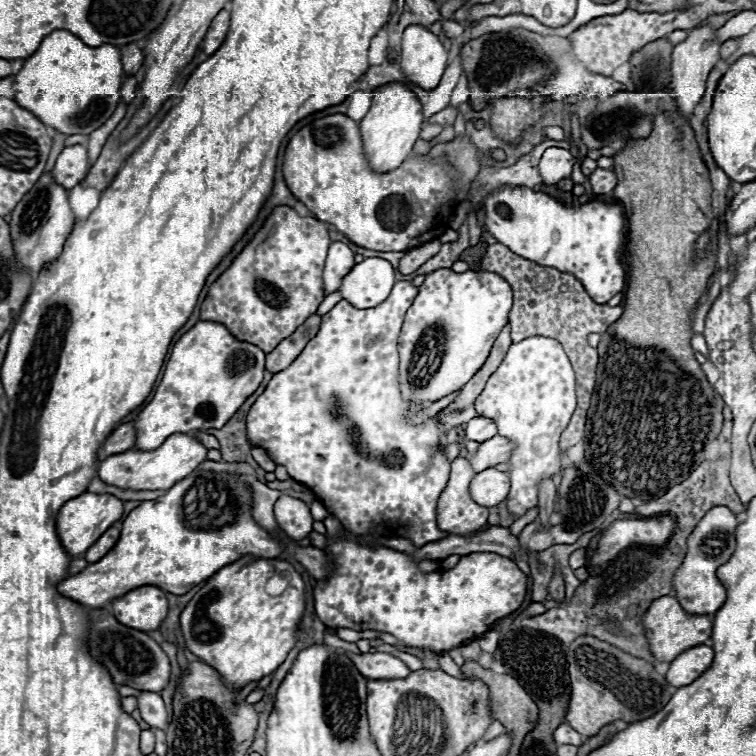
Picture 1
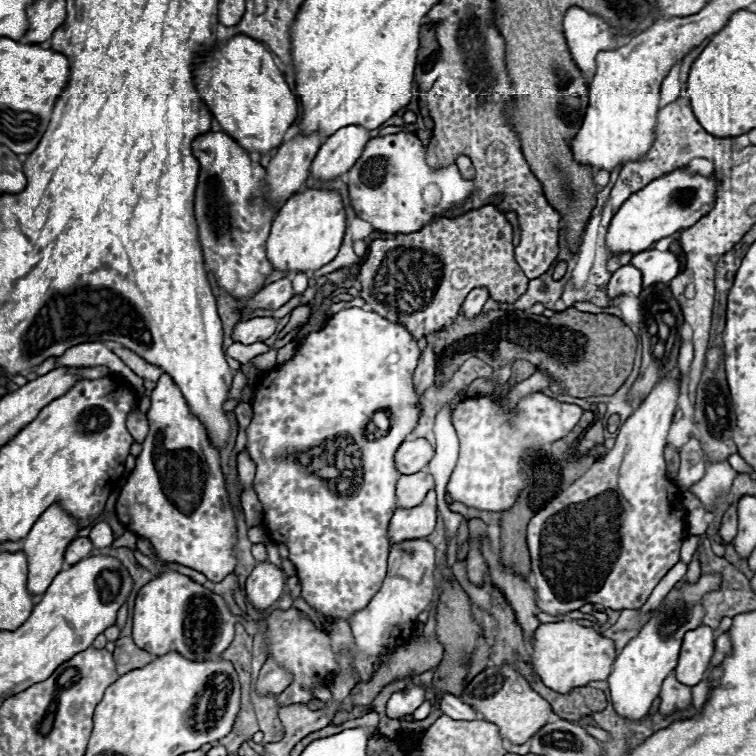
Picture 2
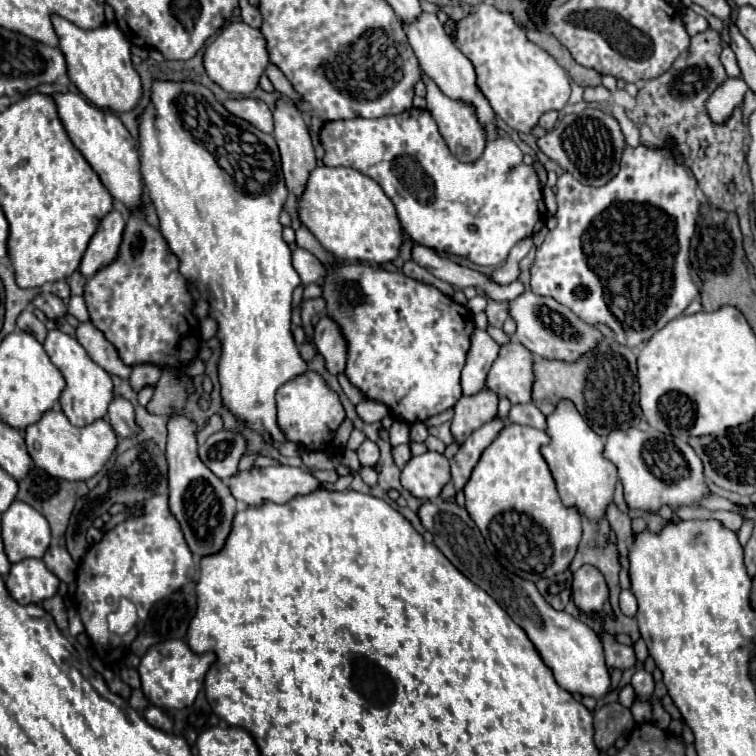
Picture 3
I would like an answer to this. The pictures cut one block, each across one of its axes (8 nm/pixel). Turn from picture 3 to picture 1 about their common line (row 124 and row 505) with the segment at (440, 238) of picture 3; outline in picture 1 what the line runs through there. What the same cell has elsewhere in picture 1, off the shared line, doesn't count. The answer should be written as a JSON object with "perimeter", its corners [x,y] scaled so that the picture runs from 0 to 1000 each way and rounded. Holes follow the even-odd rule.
{"perimeter":[[[524,373],[516,392],[500,402],[497,407],[468,407],[463,399],[458,397],[450,397],[434,415],[426,418],[426,431],[421,437],[421,442],[405,455],[405,460],[399,463],[399,468],[376,489],[365,492],[360,497],[360,503],[354,505],[352,516],[347,519],[347,524],[341,524],[341,529],[333,534],[331,545],[328,545],[328,553],[325,553],[325,569],[328,569],[328,585],[333,593],[347,593],[352,595],[352,601],[365,611],[365,614],[373,614],[381,619],[381,627],[392,635],[392,638],[399,638],[402,643],[407,643],[418,656],[421,661],[431,669],[431,675],[450,688],[450,693],[466,704],[468,709],[481,709],[481,706],[489,706],[495,704],[497,698],[519,698],[519,709],[532,709],[532,712],[540,712],[548,722],[561,722],[561,720],[569,720],[569,717],[579,717],[579,714],[587,714],[593,706],[587,706],[579,693],[577,693],[577,664],[579,664],[579,656],[585,653],[590,638],[593,638],[593,627],[595,627],[595,608],[590,606],[590,601],[585,598],[585,590],[590,590],[590,571],[587,571],[587,563],[579,553],[563,553],[561,558],[556,561],[545,561],[537,556],[537,550],[545,550],[545,548],[553,548],[558,542],[563,542],[569,534],[542,534],[532,526],[532,519],[529,519],[529,505],[526,505],[526,463],[524,463],[524,455],[526,455],[526,442],[529,442],[529,431],[534,426],[534,418],[540,413],[540,407],[545,405],[548,394],[553,389],[553,381],[545,378],[545,373]]]}

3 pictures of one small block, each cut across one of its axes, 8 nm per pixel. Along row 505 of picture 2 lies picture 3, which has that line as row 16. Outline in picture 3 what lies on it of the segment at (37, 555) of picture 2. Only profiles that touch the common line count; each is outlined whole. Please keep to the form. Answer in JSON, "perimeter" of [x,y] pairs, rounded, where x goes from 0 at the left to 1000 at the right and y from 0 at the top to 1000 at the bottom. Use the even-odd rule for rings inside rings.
{"perimeter":[[[69,21],[71,40],[79,50],[79,66],[90,85],[93,108],[127,140],[148,148],[172,148],[188,132],[188,106],[172,79],[172,56],[159,37],[146,29],[127,40],[106,40],[101,32]]]}

